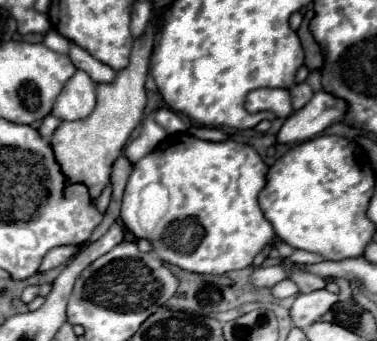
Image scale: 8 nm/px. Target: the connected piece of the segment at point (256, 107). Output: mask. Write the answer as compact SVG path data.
M259 88L259 90L253 90L245 98L245 110L247 112L269 110L279 118L287 118L293 112L289 90L285 90L285 88Z

